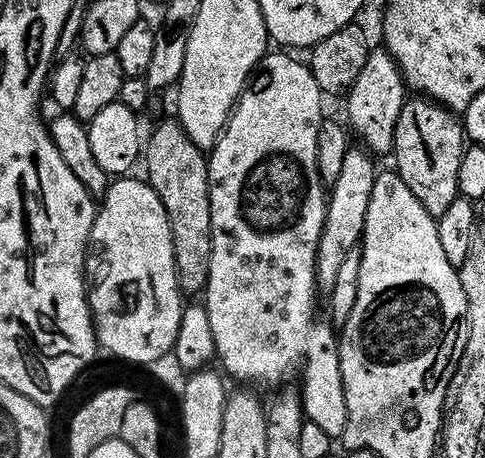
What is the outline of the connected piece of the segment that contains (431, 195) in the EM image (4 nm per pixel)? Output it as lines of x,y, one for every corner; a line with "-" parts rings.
411,97
404,102
401,113
397,117
393,167
398,171
401,181
405,181
405,185
409,185
413,197
417,197
417,201
421,201
421,205
425,205
425,213
438,217
445,213
445,209
449,209
449,205
453,205
455,199
460,198
457,169
461,169
461,157
464,150
465,132
456,112
449,111
440,103
436,103
434,99
426,97

